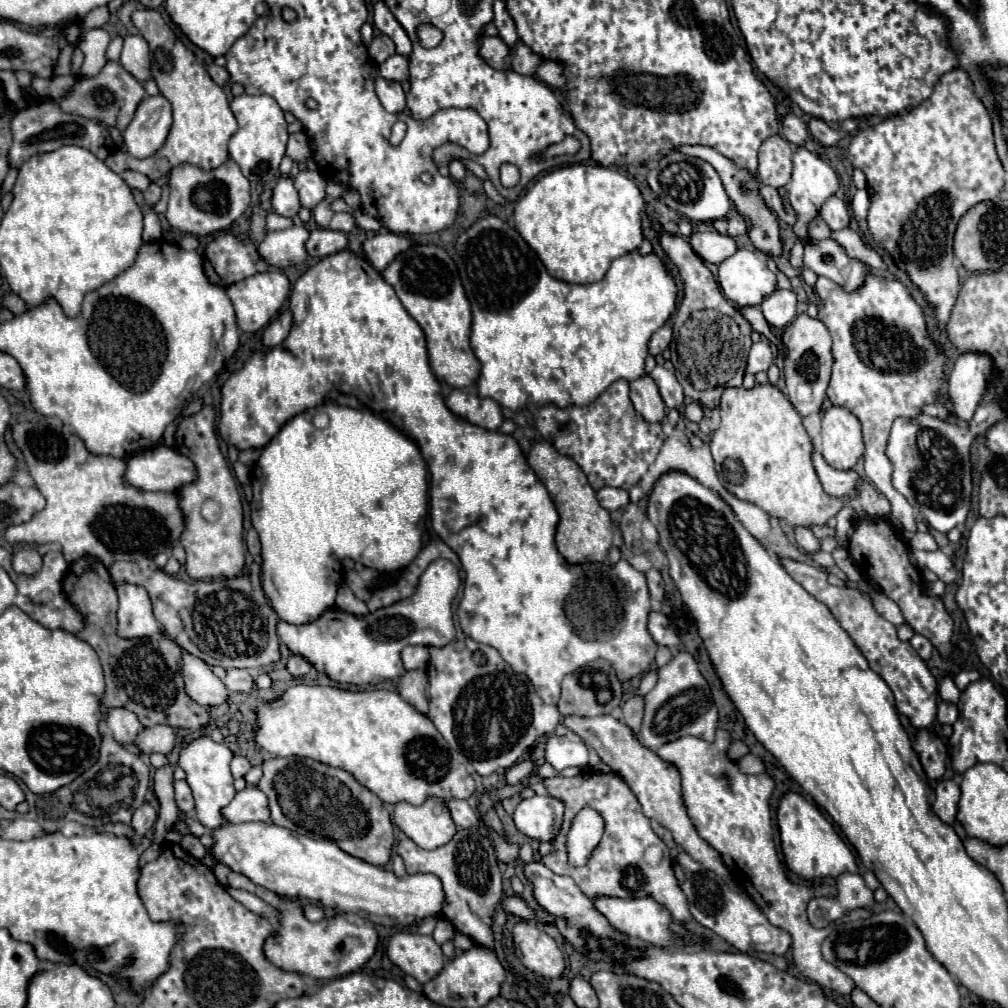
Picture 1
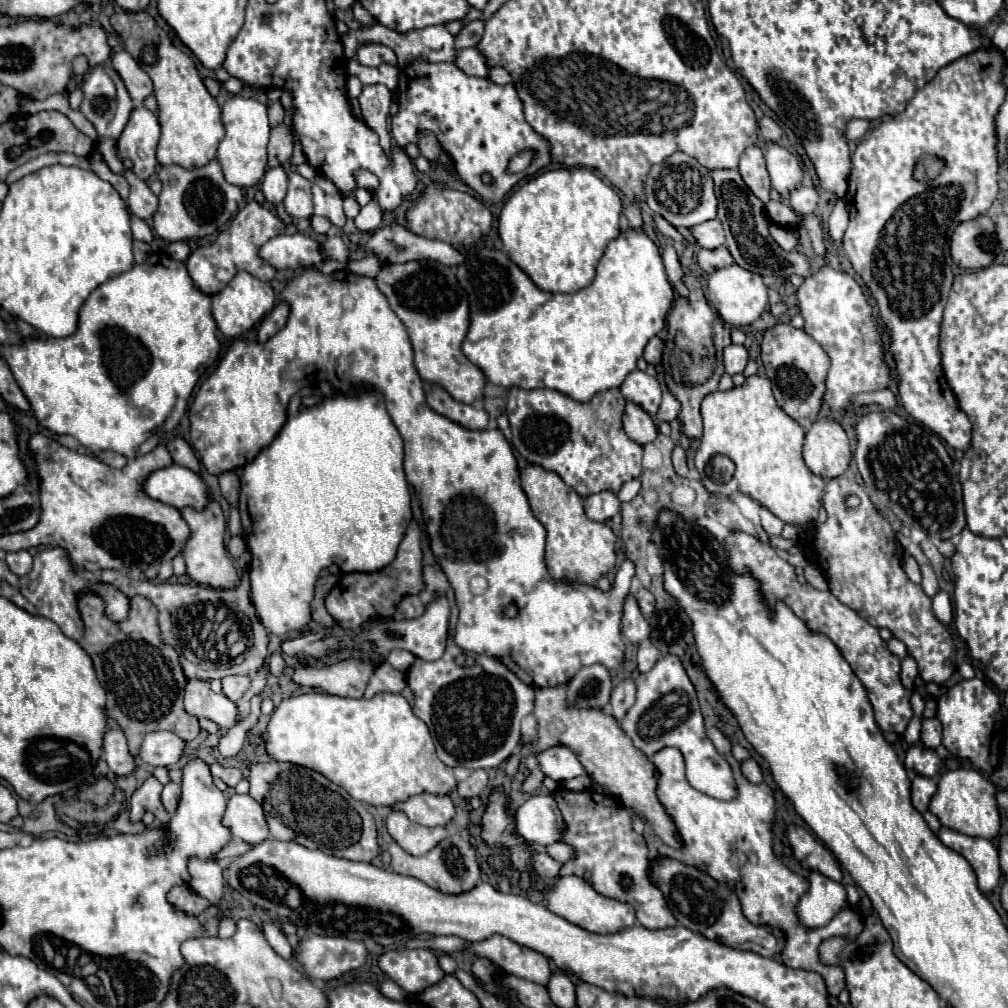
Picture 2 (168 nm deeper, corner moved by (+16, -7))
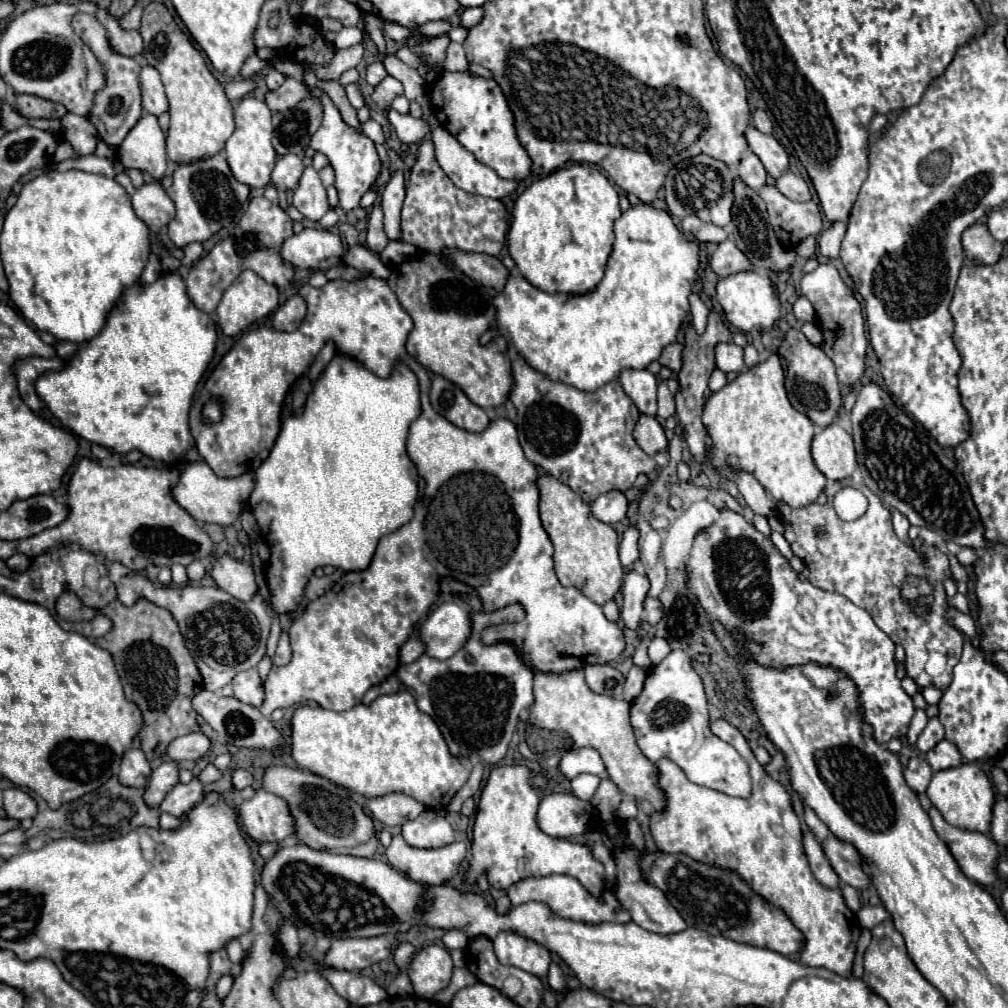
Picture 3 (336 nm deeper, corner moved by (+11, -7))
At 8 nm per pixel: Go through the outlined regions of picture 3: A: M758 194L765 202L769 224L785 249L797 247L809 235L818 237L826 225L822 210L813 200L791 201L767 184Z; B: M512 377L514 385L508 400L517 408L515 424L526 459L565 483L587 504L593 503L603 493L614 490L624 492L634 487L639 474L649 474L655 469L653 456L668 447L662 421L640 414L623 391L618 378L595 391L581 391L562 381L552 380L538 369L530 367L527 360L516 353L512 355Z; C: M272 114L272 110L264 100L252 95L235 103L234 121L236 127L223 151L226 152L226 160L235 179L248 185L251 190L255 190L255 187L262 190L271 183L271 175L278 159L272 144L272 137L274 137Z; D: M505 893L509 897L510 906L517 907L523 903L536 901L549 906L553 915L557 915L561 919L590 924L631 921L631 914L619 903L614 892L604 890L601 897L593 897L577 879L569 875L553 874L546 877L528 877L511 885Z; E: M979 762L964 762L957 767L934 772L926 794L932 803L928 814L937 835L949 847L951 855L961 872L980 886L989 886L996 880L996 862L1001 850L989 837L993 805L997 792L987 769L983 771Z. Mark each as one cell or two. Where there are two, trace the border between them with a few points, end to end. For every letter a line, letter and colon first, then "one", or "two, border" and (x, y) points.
A: one
B: two, border (640, 414), (634, 424), (632, 437), (641, 448), (652, 456)
C: one
D: one
E: two, border (933, 806), (951, 824), (988, 835)

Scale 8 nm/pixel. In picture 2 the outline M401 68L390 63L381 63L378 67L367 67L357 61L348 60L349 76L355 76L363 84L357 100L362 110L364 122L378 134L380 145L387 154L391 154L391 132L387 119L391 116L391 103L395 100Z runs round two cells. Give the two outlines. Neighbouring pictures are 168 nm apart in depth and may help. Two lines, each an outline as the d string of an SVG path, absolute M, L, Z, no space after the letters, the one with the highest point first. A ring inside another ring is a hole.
M357 58L348 60L349 76L358 77L363 85L384 85L393 93L396 93L399 86L400 71L399 66L390 63L381 63L378 67L367 67L358 62Z
M381 84L363 85L360 96L357 97L362 110L364 122L378 134L380 145L387 154L391 154L391 132L387 126L387 119L391 116L391 103L395 100L395 93Z

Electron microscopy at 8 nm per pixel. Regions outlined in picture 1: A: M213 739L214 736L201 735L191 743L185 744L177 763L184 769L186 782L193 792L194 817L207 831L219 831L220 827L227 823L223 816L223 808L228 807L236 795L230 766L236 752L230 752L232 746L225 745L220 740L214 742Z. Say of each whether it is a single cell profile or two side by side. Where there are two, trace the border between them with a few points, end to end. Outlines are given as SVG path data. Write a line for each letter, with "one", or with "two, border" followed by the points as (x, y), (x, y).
A: one

